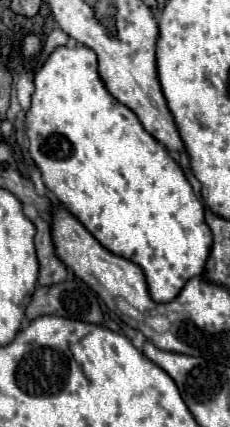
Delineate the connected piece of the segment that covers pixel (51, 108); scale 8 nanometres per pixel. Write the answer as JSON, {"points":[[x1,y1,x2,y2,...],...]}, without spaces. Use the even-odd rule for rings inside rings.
{"points":[[61,46,57,48,49,60,43,64,41,70,37,70,35,74,35,94,33,94,33,100,31,100,31,108,27,112,27,136,29,136,29,154,31,158,35,160,35,164,39,166,41,174,43,174,43,182,47,184,47,188,51,192,55,192,55,196,63,202,63,206,107,248,111,250,113,254,117,256,123,256,135,264,139,264,147,276,147,284,149,284,149,294,155,302,171,302,179,292,181,288,185,286,187,280,201,274,203,272,203,266,207,262,207,256,209,256,209,250,211,250,211,242,213,242,213,234,211,234,211,228,207,226,205,222,205,208,203,204,197,200,197,196,193,194,193,188,191,184,187,182,183,170,177,166,177,162,169,156,167,148,157,142,139,122,137,114,127,108,125,104,121,104,119,100,115,100,111,96,111,92,105,88,101,76,99,76,99,64,97,64,97,54,87,48,87,46,75,46,75,48,67,48,67,46]]}

